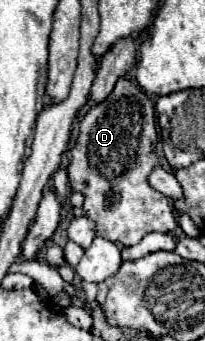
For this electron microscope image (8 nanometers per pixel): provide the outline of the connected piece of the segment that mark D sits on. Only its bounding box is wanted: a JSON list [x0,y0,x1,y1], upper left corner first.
[67,78,177,246]

